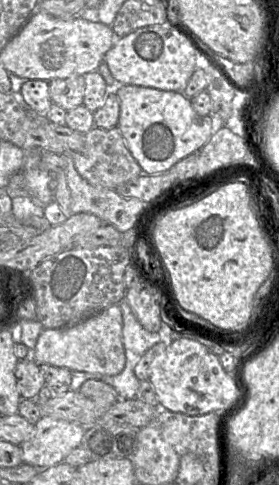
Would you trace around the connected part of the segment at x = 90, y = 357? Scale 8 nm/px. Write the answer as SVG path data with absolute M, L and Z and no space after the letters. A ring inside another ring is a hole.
M119 304L70 327L43 329L38 337L30 358L38 365L48 364L67 368L70 371L118 375L126 365L126 355L122 340L123 318Z

